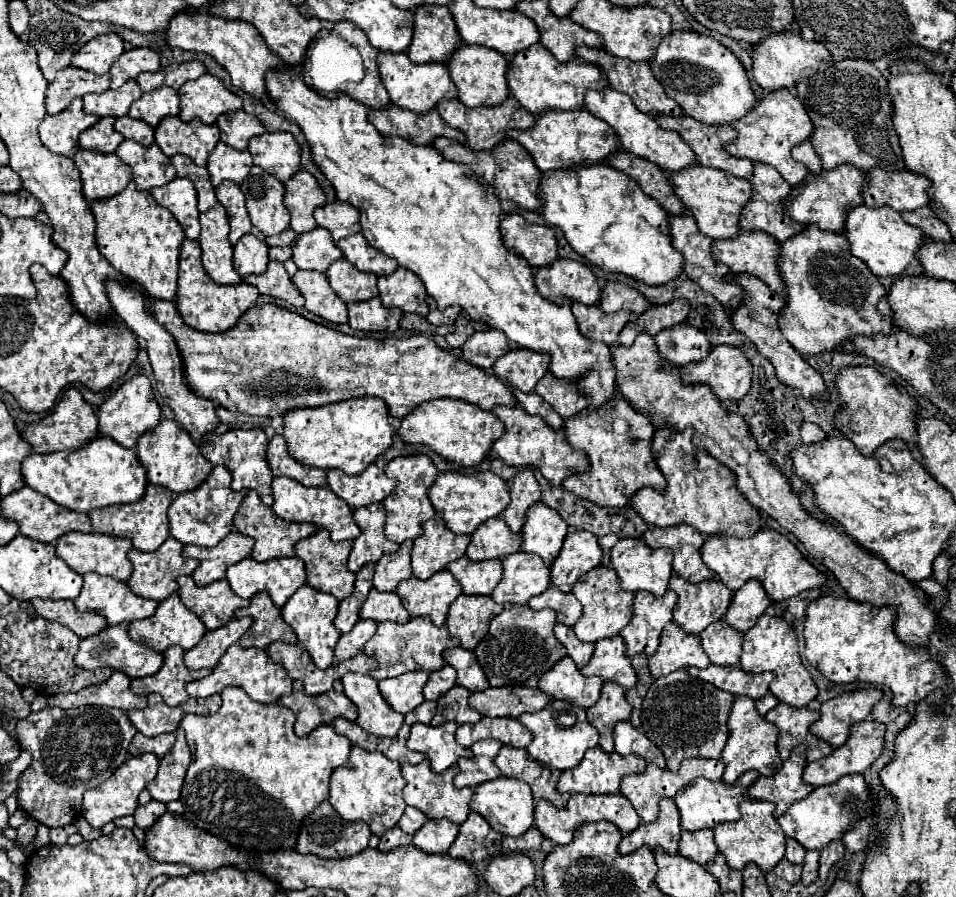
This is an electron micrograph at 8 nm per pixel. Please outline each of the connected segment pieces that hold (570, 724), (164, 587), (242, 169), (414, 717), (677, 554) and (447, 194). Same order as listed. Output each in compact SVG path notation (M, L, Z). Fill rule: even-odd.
M551 700L551 704L547 704L545 710L521 714L517 720L533 732L533 742L527 746L527 752L537 762L549 764L549 768L557 768L557 770L575 768L581 762L583 754L599 744L599 732L589 724L585 716L585 708L567 700Z
M169 536L155 552L141 552L141 550L133 548L127 554L131 564L133 564L133 574L127 580L129 588L141 598L149 598L149 600L157 600L157 602L165 600L169 594L177 592L179 590L177 578L185 576L185 574L193 574L193 570L199 566L197 560L181 556L181 550L183 550L183 544L179 540L175 540L173 536Z
M219 142L207 160L207 170L211 176L211 184L219 186L223 180L233 180L241 184L253 166L249 152L239 152Z
M425 700L421 706L417 706L413 712L409 712L409 714L405 716L405 722L403 722L401 730L399 730L399 736L401 736L401 738L407 738L411 726L417 724L417 722L429 724L429 722L433 720L433 716L435 716L435 708L437 708L437 702L427 702L427 700Z
M679 524L673 528L649 528L643 532L643 542L651 548L671 548L673 570L691 584L713 580L713 572L701 560L701 544L705 542L705 536L693 526Z
M295 64L295 66L285 66L281 70L271 70L265 74L265 88L267 88L267 94L269 98L273 100L273 104L277 106L279 112L283 112L283 116L287 120L293 120L301 132L305 134L305 140L311 148L311 160L313 164L319 166L319 170L325 174L325 178L331 182L333 190L335 190L335 196L339 202L347 202L351 206L355 206L359 212L361 212L361 228L363 228L363 236L369 240L369 244L373 244L373 248L385 252L387 256L395 258L399 262L401 268L407 268L411 270L413 274L417 274L425 288L427 288L427 294L431 298L435 298L437 302L437 308L447 308L447 306L461 306L473 320L483 320L487 322L491 328L497 328L501 330L511 342L515 342L519 348L529 348L529 350L535 350L535 352L541 352L541 354L549 354L553 358L553 374L557 378L577 378L579 380L579 388L587 392L587 396L591 398L591 404L589 406L601 406L609 400L621 400L621 394L617 390L617 382L615 382L615 366L611 362L611 352L605 344L593 344L591 340L585 340L585 336L581 336L579 328L577 328L577 320L571 312L571 302L565 300L565 304L549 304L535 288L535 282L533 282L533 272L531 272L531 266L525 264L525 260L521 260L517 254L509 252L501 240L501 234L499 234L499 222L501 222L501 208L499 208L499 198L495 196L493 188L485 188L483 184L479 184L473 176L467 174L467 168L457 164L457 162L451 162L447 158L441 156L441 152L437 152L433 146L417 146L409 140L401 140L399 136L393 136L393 138L385 138L381 136L373 124L367 120L369 116L369 108L365 108L363 104L357 104L357 100L353 100L349 94L341 92L337 94L337 98L325 98L321 94L317 94L313 88L309 88L305 82L303 82L303 76L301 76L301 64Z

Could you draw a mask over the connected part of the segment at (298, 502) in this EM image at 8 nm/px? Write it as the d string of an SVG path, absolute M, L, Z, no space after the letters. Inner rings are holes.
M279 476L273 480L271 484L273 490L273 512L287 522L311 522L317 526L323 526L325 530L331 532L331 540L355 540L355 536L359 534L359 528L353 520L351 508L345 504L345 500L341 500L339 496L335 496L329 488L307 488L297 484L295 480L289 480L285 476Z

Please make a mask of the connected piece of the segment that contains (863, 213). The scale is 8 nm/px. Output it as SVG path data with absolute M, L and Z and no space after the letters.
M853 208L845 222L845 236L849 240L853 256L861 258L875 276L921 276L923 266L917 258L917 250L923 244L923 232L917 226L909 226L899 212L889 212L889 208Z

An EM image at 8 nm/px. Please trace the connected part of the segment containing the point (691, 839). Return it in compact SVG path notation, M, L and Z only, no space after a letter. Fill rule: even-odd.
M685 830L679 840L679 854L705 866L717 854L713 830L697 830L697 832Z

